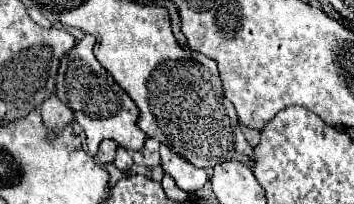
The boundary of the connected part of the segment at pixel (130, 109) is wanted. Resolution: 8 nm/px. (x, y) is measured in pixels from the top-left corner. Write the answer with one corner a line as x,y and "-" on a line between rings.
85,34
63,58
57,70
57,96
71,108
75,122
87,134
89,154
95,156
99,142
109,138
127,150
141,150
145,144
145,132
137,128
139,108
127,96
127,92
109,76
109,72
93,56
95,38

